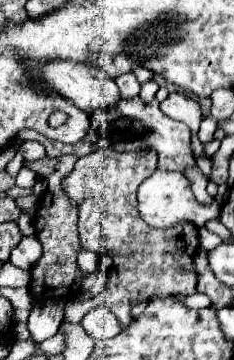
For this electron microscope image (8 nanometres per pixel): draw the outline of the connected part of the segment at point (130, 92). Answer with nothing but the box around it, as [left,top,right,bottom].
[115,72,141,98]

